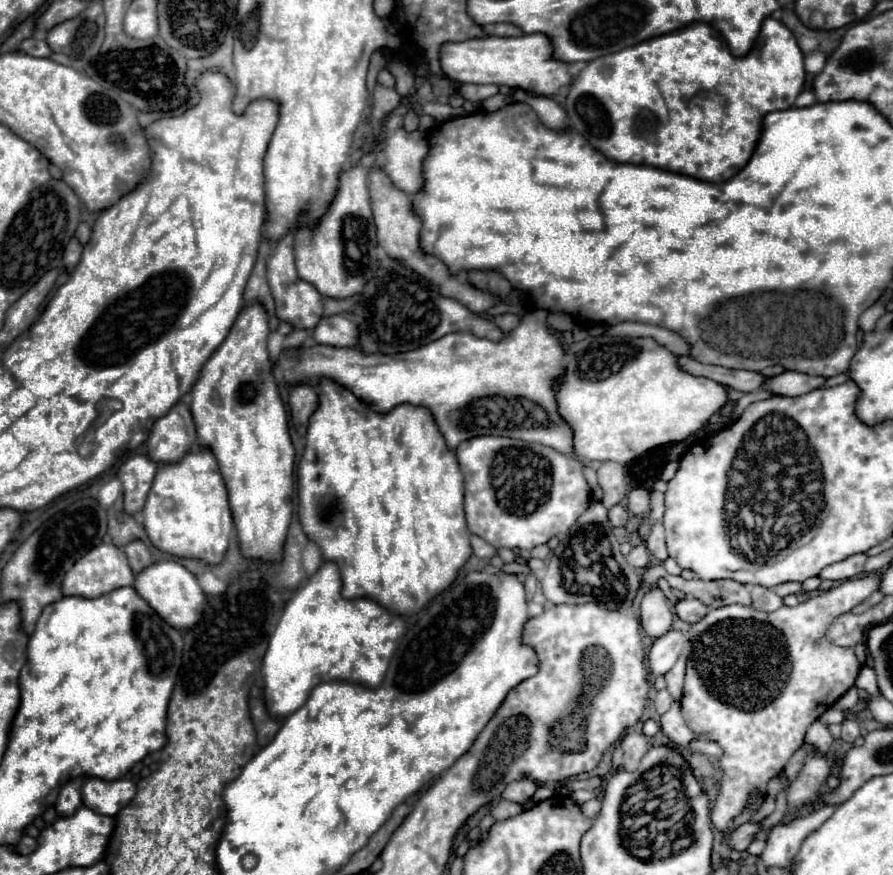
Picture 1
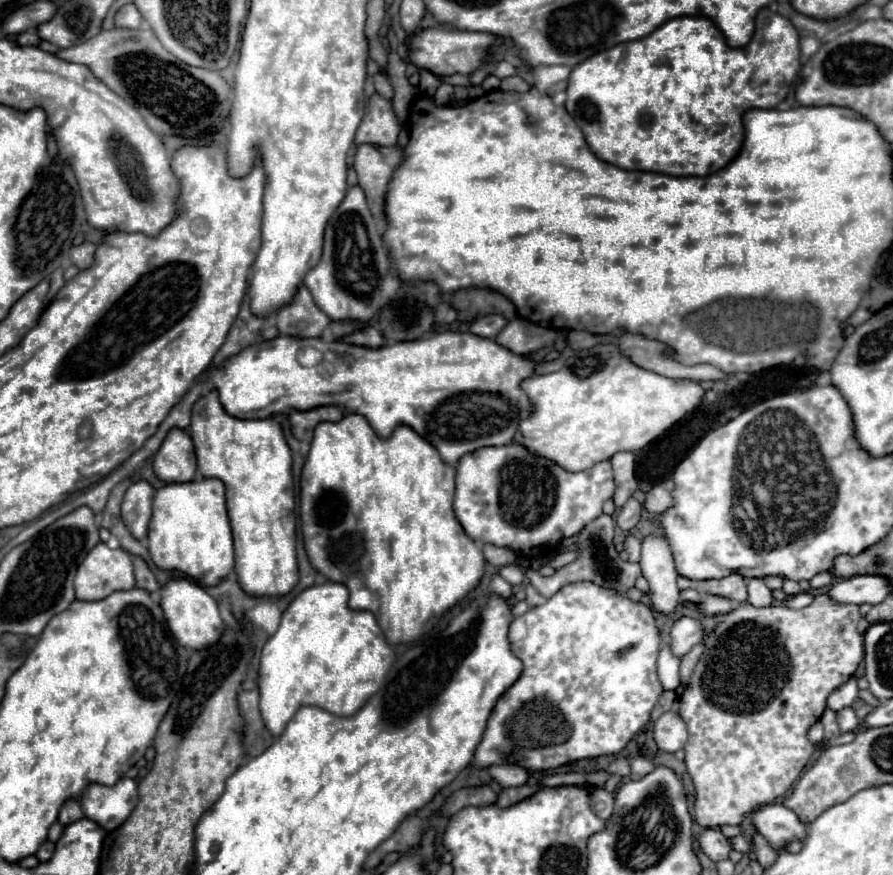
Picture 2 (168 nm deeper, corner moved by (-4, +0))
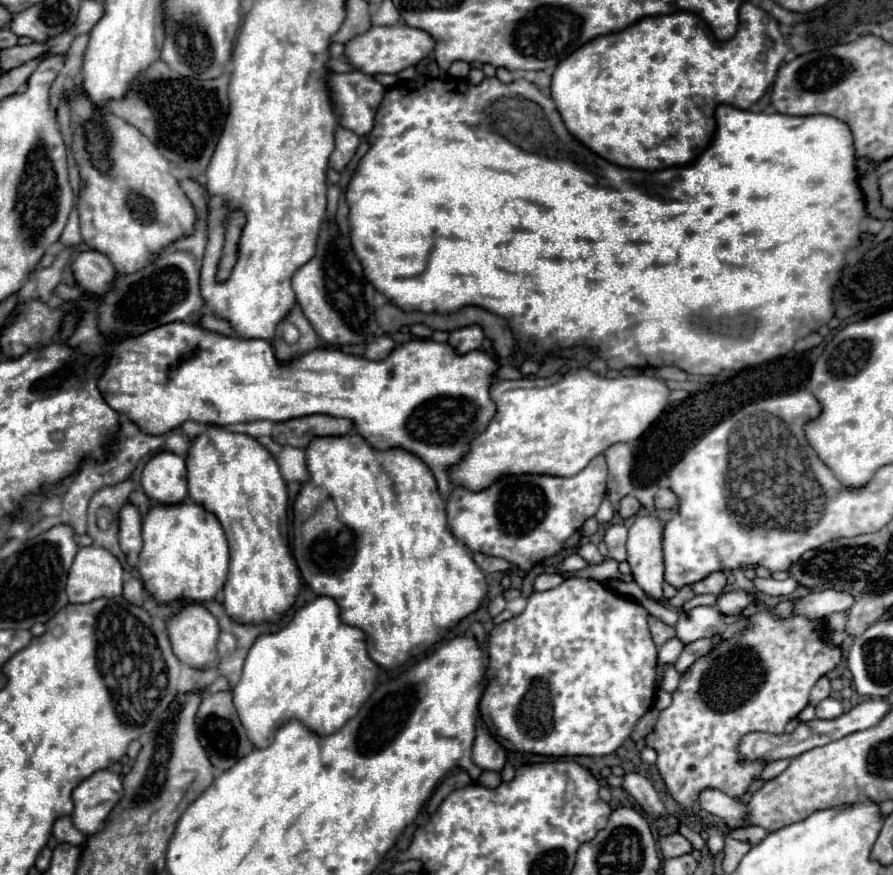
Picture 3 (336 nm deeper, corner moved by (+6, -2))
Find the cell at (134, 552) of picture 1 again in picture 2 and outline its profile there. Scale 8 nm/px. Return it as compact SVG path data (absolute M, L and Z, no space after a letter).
M133 557L133 565L135 565L135 581L137 581L137 587L143 589L143 591L147 591L147 593L157 591L159 589L157 579L151 573L151 569L147 567L147 563L141 557Z

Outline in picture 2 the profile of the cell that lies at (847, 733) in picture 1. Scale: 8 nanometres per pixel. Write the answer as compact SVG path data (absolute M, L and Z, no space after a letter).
M845 707L845 709L837 711L837 725L839 725L841 733L855 731L859 727L859 719L857 719L857 715L855 715L855 711L851 707Z

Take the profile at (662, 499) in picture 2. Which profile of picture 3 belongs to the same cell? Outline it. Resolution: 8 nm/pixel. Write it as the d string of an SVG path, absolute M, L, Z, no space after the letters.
M659 489L655 495L655 507L657 509L673 509L677 503L677 497L671 489Z

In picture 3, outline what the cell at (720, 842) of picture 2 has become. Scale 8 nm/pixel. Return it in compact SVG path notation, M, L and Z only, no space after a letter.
M673 833L673 835L667 835L667 837L661 837L661 851L663 855L669 859L669 857L681 857L681 855L687 855L693 851L693 845L687 837L683 837L681 833Z

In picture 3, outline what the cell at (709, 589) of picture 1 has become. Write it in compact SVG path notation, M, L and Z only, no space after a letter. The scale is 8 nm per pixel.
M717 571L717 573L711 573L709 577L693 583L691 587L693 587L693 591L695 591L697 595L701 595L701 593L721 595L723 589L725 589L725 585L727 585L727 575L725 575L723 571Z

